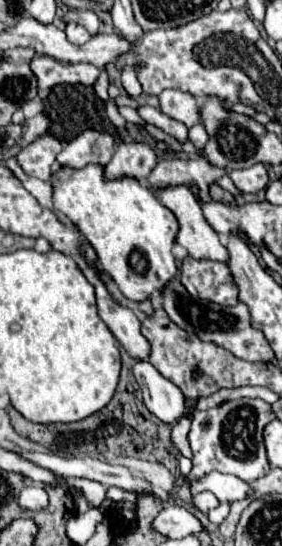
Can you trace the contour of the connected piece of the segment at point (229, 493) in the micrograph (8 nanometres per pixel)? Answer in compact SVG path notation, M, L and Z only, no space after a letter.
M210 472L202 480L196 480L190 484L192 494L198 494L202 490L210 490L212 494L216 494L220 502L226 502L226 500L234 502L234 500L242 500L250 492L250 486L232 474Z

